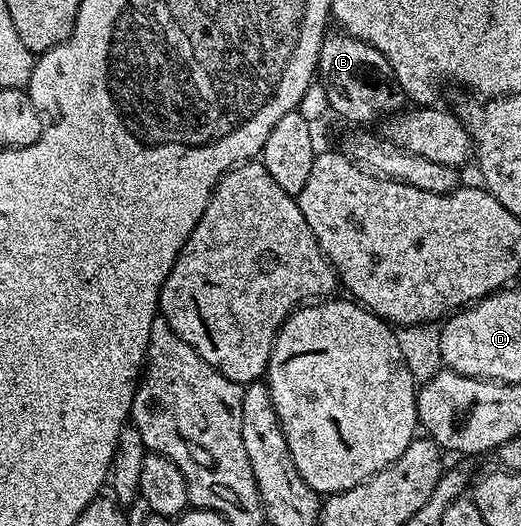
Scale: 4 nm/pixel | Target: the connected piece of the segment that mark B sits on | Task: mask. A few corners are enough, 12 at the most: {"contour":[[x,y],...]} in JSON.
{"contour":[[342,32],[321,44],[330,113],[378,123],[405,95],[377,48]]}

